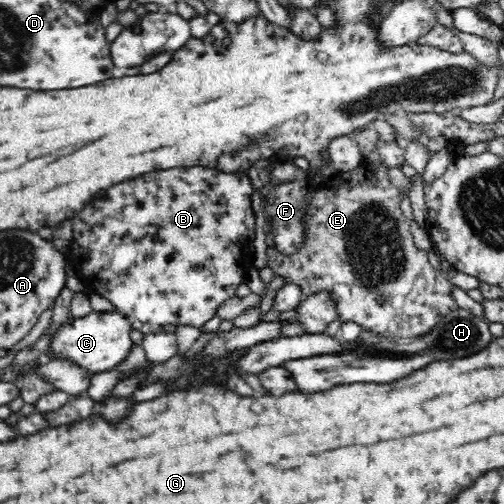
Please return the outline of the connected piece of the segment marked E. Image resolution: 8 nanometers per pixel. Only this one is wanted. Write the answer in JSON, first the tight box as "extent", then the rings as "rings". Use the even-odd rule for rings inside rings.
{"extent":[266,160,460,339],"rings":[[[363,160],[360,166],[348,172],[336,172],[327,177],[323,183],[315,184],[315,191],[311,194],[309,200],[311,200],[311,203],[307,210],[309,215],[307,216],[307,233],[305,234],[307,241],[305,245],[297,253],[291,254],[290,256],[283,255],[273,246],[266,248],[268,267],[273,270],[274,276],[284,279],[284,284],[288,283],[300,287],[300,293],[302,293],[304,297],[317,292],[326,291],[332,294],[332,298],[334,298],[336,302],[334,304],[334,307],[336,307],[336,318],[340,318],[341,321],[355,322],[362,327],[364,332],[372,332],[373,334],[382,335],[384,337],[397,336],[398,339],[422,338],[423,336],[428,336],[428,334],[432,332],[432,329],[440,324],[440,319],[443,316],[460,308],[456,304],[454,297],[452,297],[453,288],[447,276],[432,266],[430,261],[428,261],[428,253],[426,250],[416,247],[416,242],[414,242],[412,233],[410,233],[408,220],[402,213],[402,208],[400,207],[400,201],[402,200],[400,191],[392,184],[388,173],[386,173],[386,166],[383,163],[376,165]]]}

